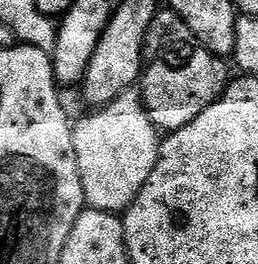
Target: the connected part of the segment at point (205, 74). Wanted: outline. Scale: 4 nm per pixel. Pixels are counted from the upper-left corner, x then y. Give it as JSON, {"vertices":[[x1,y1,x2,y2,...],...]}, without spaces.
{"vertices":[[195,50,186,61,178,66,173,64,148,63,141,77,141,95,143,105,147,107,149,118,155,124,155,127,164,133,170,134,176,132,178,128,189,126,201,115,209,105,217,102,229,83,227,76,228,61,221,56,215,56,211,52]]}

